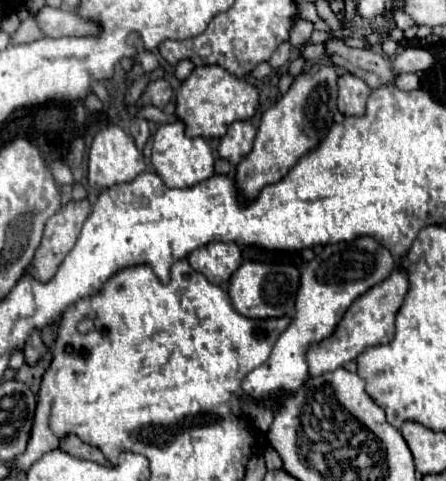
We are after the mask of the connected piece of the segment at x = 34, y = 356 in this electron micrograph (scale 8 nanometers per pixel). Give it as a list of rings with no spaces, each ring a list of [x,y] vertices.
[[[33,331],[31,337],[27,339],[25,347],[23,347],[23,355],[25,355],[25,363],[27,365],[35,365],[43,355],[45,355],[45,345],[41,341],[41,333],[39,331]]]

